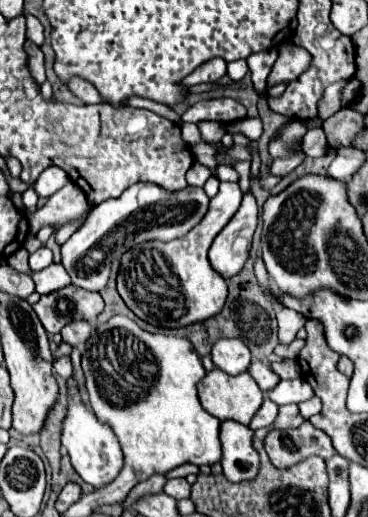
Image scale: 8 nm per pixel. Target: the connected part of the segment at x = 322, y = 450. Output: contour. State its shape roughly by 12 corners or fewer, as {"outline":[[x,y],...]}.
{"outline":[[310,421],[270,431],[264,449],[278,469],[310,455],[330,459],[330,437]]}

